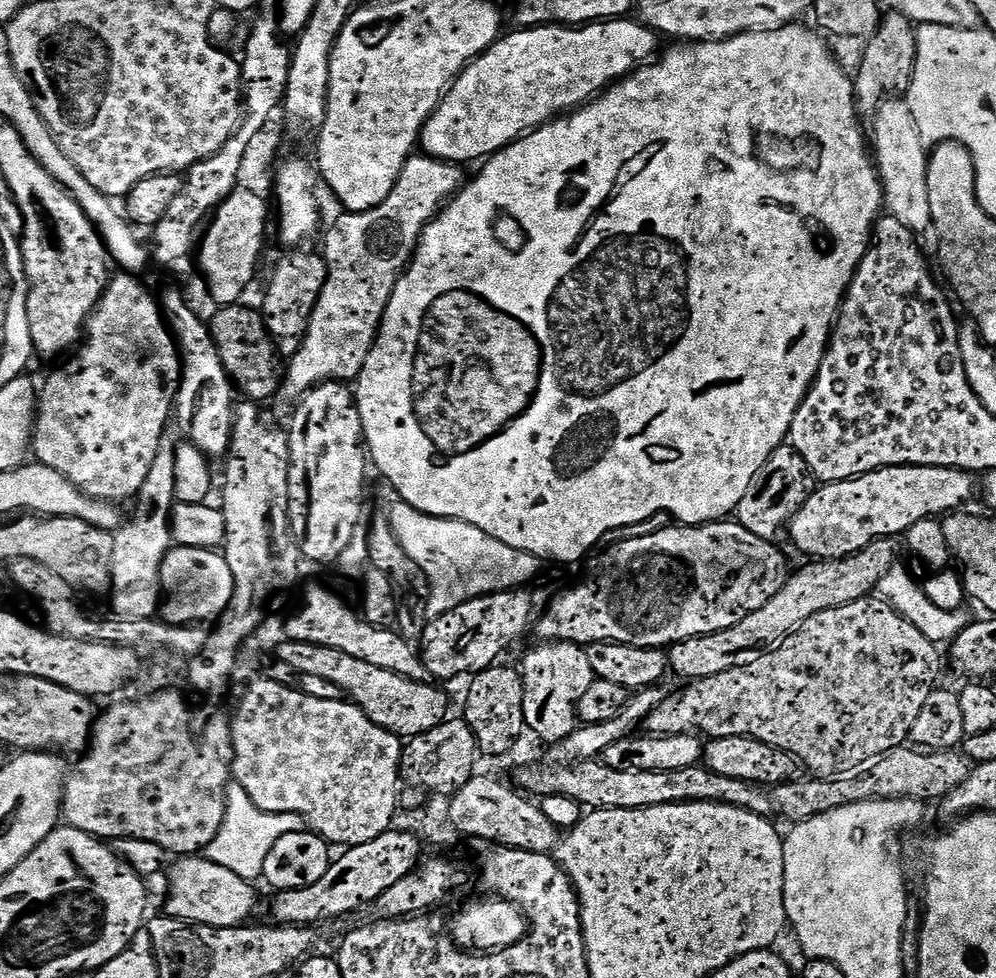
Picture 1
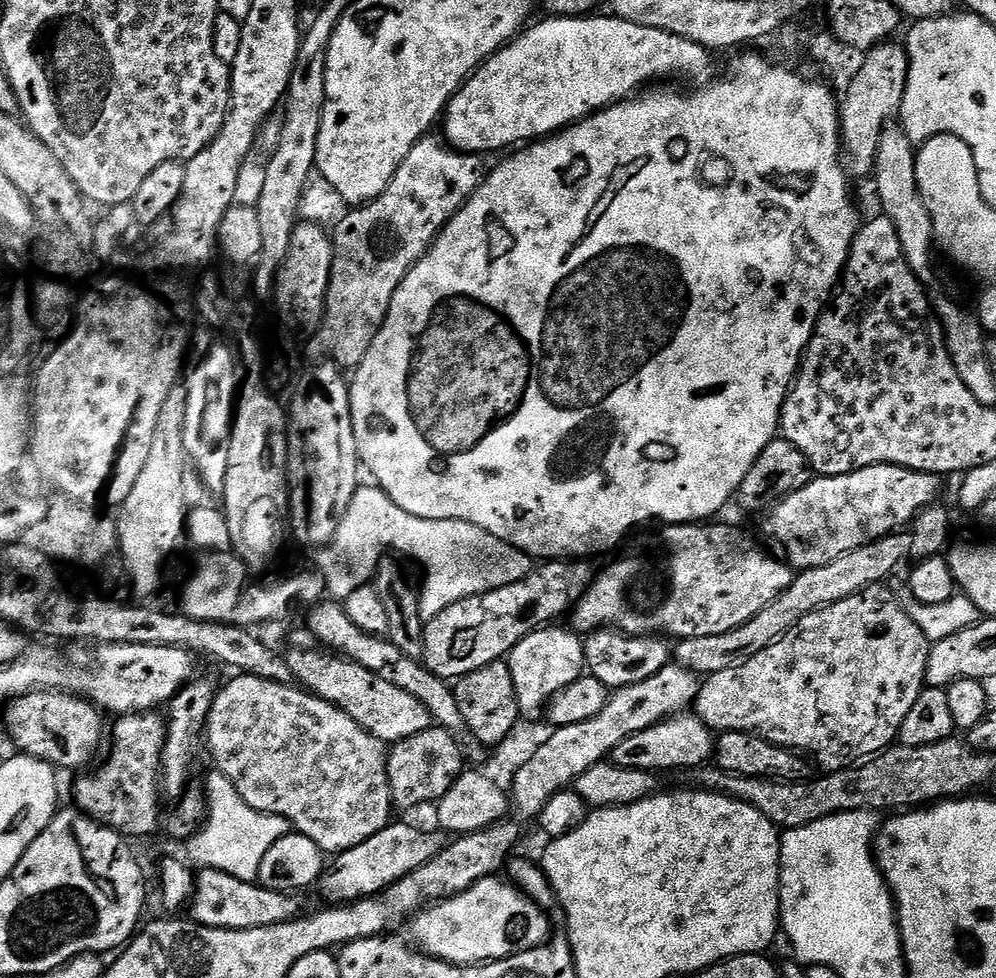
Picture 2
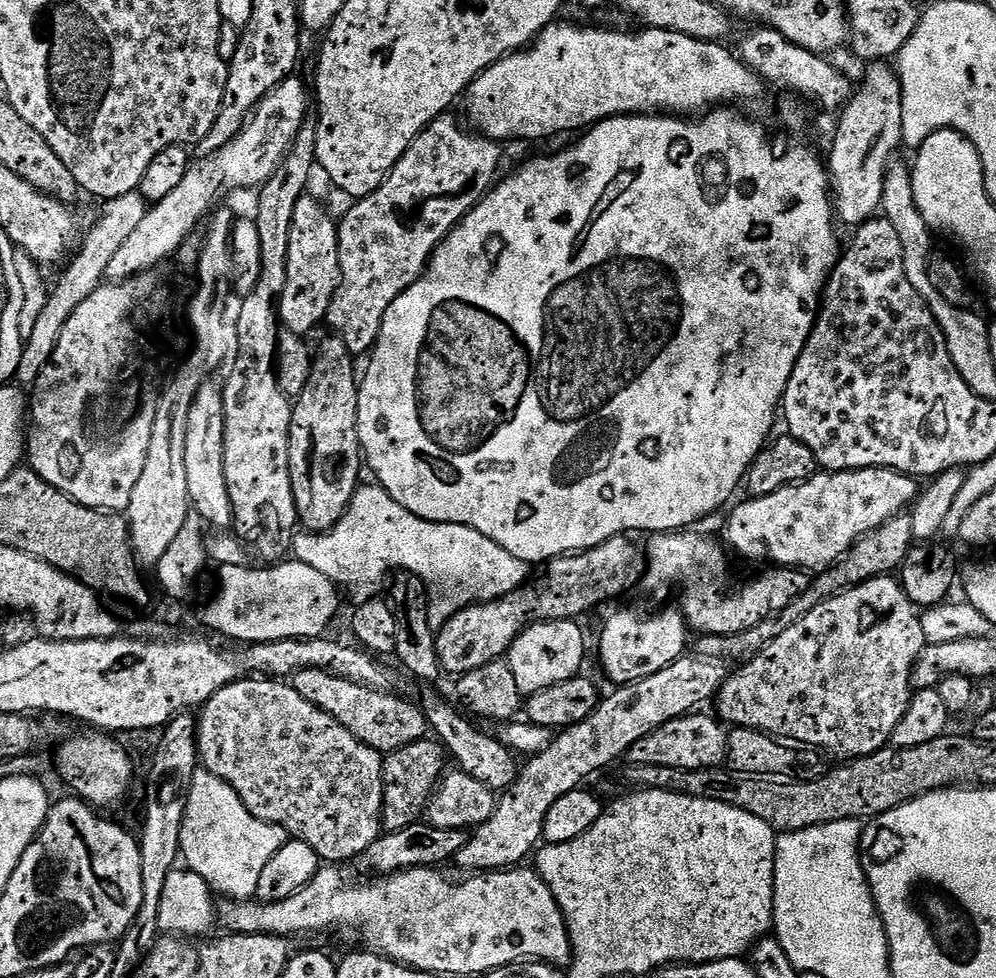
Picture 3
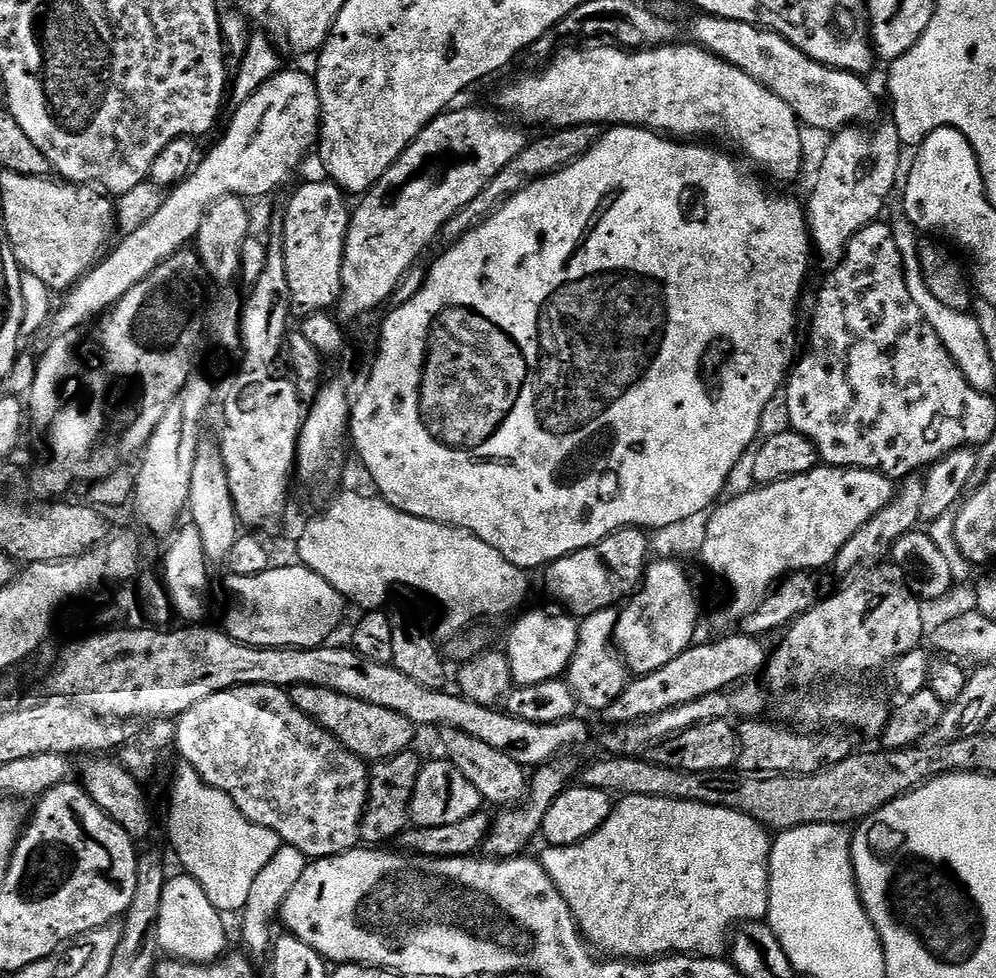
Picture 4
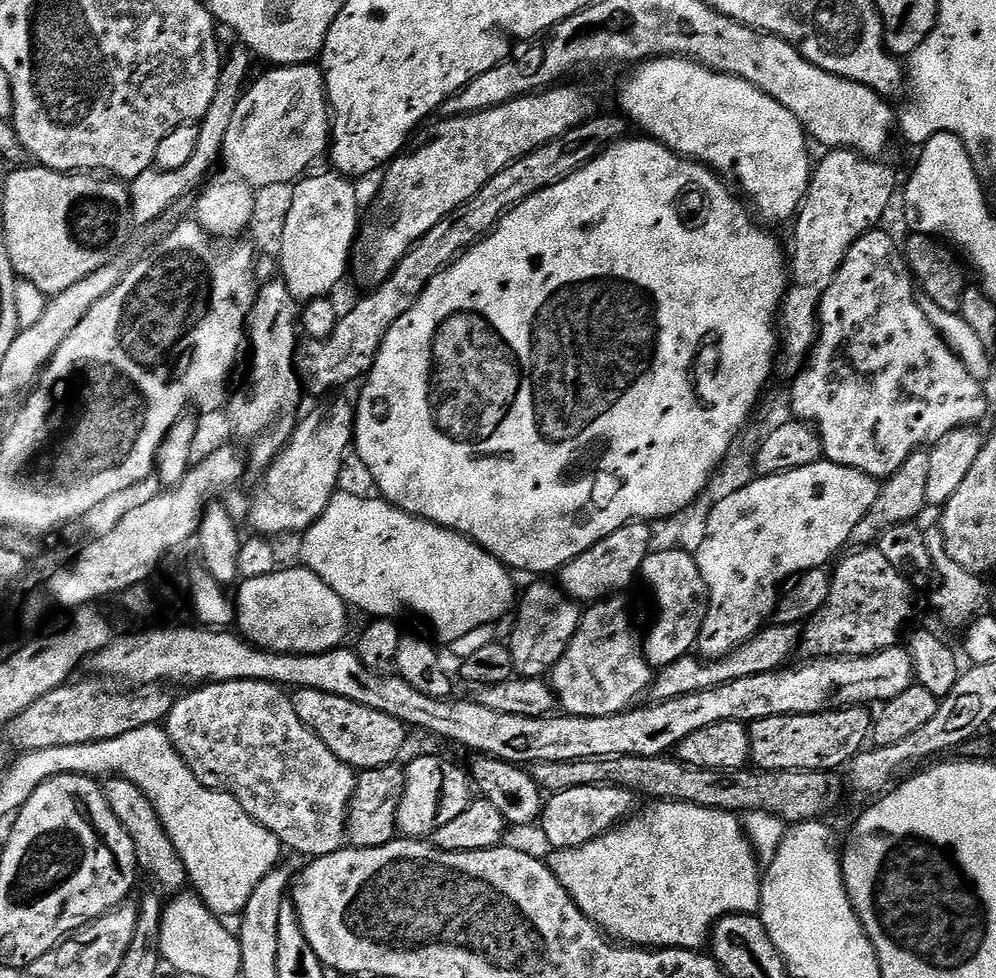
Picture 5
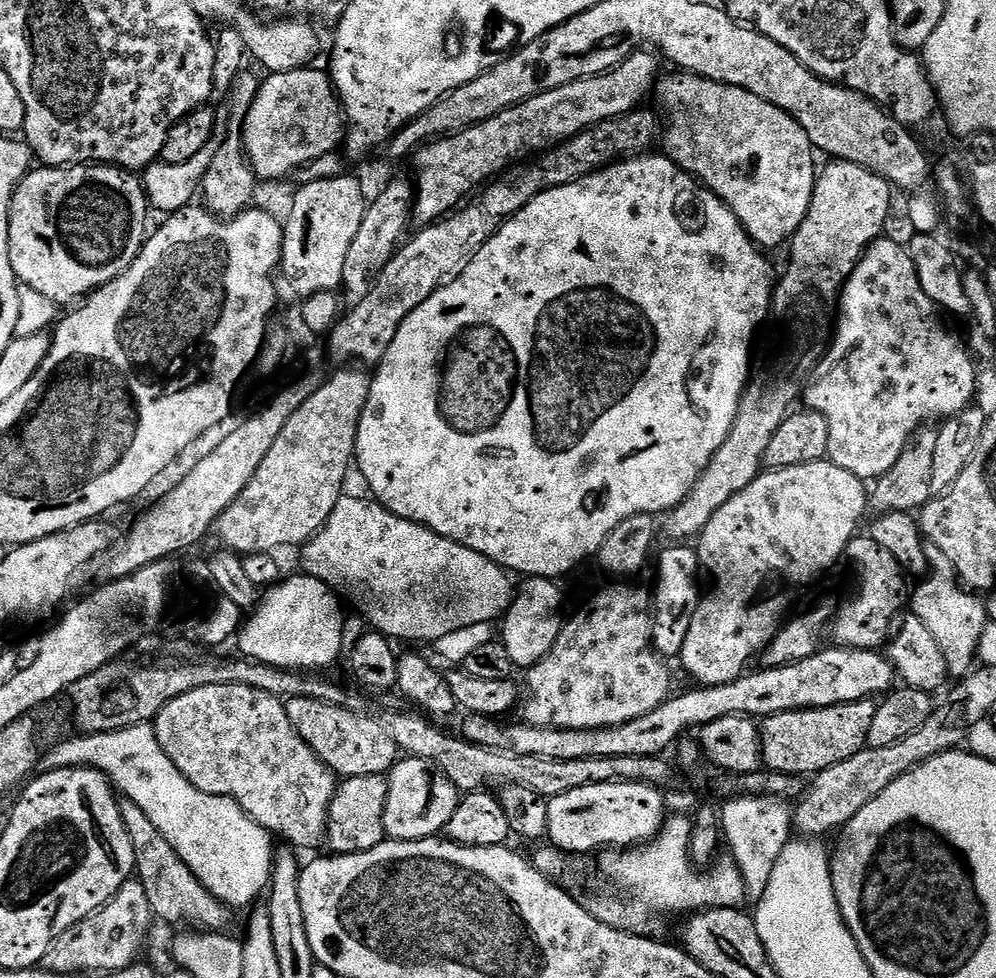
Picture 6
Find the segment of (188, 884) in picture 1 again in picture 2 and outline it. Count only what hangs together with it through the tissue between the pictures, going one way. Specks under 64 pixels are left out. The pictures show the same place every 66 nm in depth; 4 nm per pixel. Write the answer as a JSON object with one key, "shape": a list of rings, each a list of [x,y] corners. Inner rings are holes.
{"shape":[[[213,868],[203,869],[195,877],[194,891],[190,901],[191,919],[207,928],[225,928],[226,930],[246,930],[285,924],[301,915],[297,897],[283,892],[274,892],[260,887],[259,883],[239,880],[225,872]]]}

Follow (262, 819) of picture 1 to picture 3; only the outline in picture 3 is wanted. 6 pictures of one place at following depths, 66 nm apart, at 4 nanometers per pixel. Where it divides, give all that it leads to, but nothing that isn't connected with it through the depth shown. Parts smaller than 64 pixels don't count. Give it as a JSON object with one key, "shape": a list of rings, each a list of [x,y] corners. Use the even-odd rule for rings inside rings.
{"shape":[[[203,766],[197,767],[186,793],[180,854],[183,863],[188,863],[185,865],[198,873],[213,893],[229,900],[253,899],[266,862],[288,839],[288,831],[282,826],[250,814],[242,798],[222,778]]]}

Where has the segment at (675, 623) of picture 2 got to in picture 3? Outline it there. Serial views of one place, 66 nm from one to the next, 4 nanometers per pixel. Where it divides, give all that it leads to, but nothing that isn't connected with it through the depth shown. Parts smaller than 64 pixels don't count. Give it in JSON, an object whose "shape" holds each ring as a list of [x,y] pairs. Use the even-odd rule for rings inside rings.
{"shape":[[[696,530],[661,532],[653,540],[656,541],[652,544],[644,584],[652,592],[668,592],[675,584],[684,584],[682,611],[689,629],[696,634],[733,636],[750,630],[758,626],[758,622],[786,610],[786,606],[798,599],[810,583],[809,573],[803,568],[772,566],[769,572],[746,581],[739,592],[732,585],[729,553],[723,543],[715,544],[710,537],[699,536]]]}

